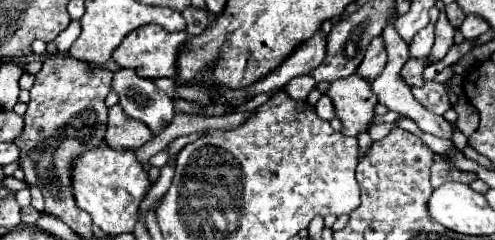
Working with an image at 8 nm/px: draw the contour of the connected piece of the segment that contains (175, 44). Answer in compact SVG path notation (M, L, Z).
M146 24L136 30L132 30L124 42L118 46L118 50L112 54L112 60L122 66L122 68L134 68L138 76L142 78L172 78L176 76L176 58L178 58L178 48L184 44L188 38L186 32L168 32L158 24Z

